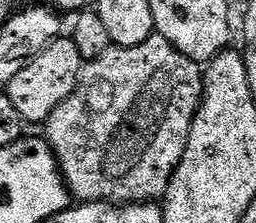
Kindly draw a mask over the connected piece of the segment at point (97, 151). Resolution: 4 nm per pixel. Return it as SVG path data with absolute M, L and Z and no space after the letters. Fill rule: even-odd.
M158 34L141 42L141 46L128 48L113 46L105 54L101 54L101 58L84 63L83 69L79 71L79 85L75 88L75 93L65 102L61 102L61 106L57 106L57 110L53 110L53 114L45 122L45 129L47 128L45 139L53 150L55 160L59 163L59 171L63 173L63 180L67 183L67 190L72 197L79 202L106 202L116 206L162 201L167 194L167 187L173 178L175 167L185 154L193 118L203 101L203 73L204 69L197 61L182 56L164 36Z

